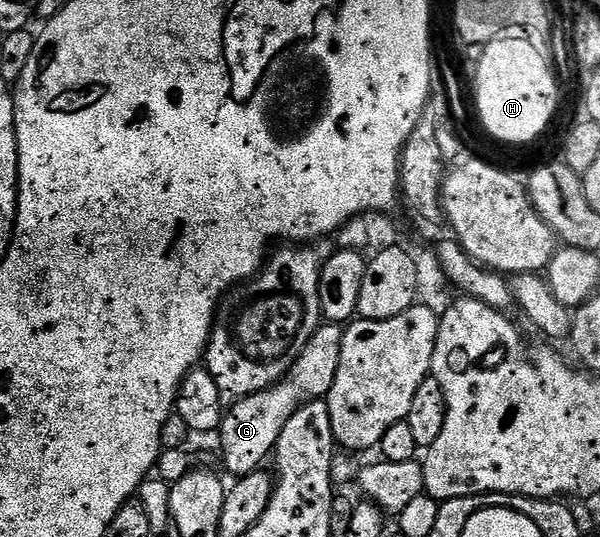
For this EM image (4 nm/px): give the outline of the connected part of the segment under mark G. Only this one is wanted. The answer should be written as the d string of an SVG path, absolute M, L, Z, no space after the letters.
M323 324L312 336L304 352L294 362L294 367L275 386L264 388L255 394L244 396L233 403L222 415L222 462L235 479L263 469L265 458L269 459L274 446L284 432L284 424L296 416L298 409L308 402L325 399L336 380L336 368L340 368L340 348L343 327L338 324Z

